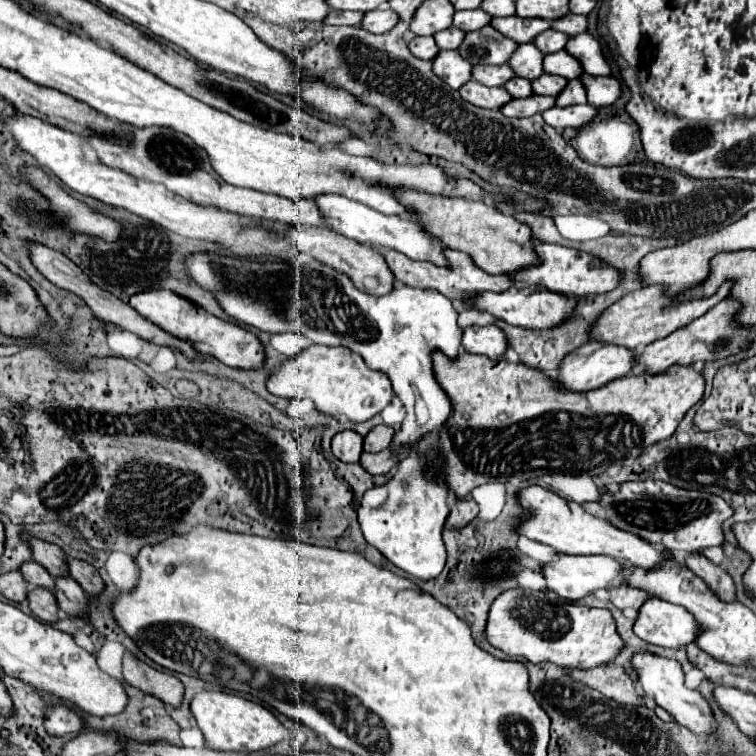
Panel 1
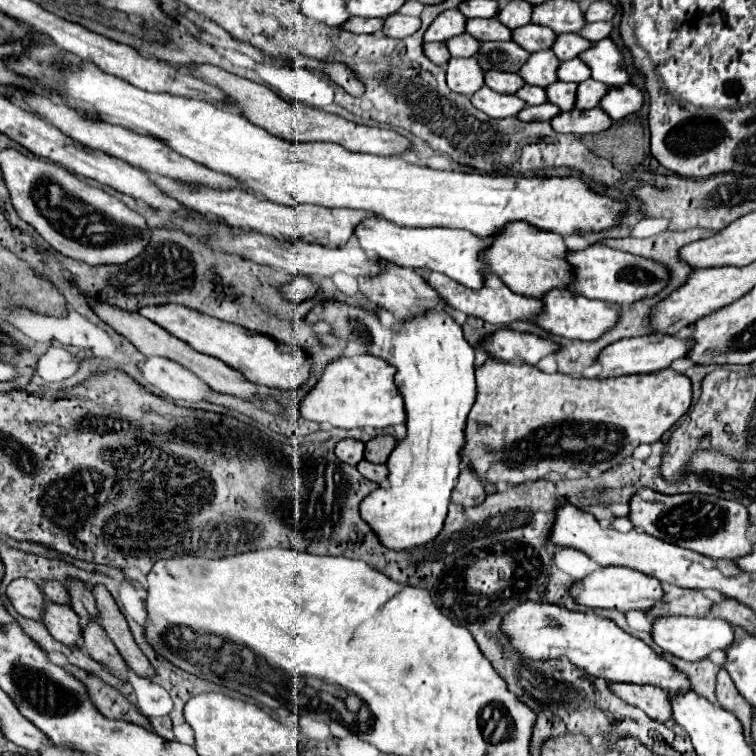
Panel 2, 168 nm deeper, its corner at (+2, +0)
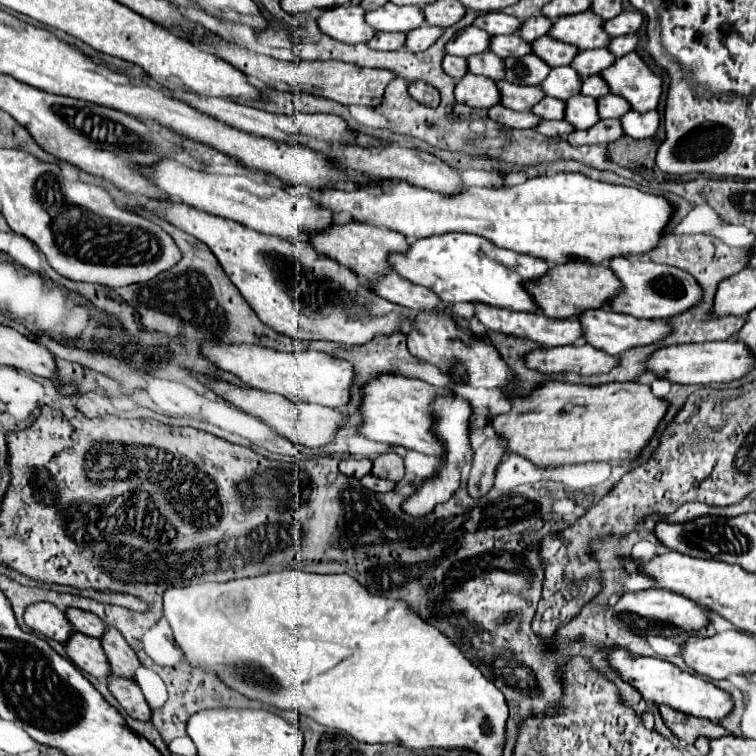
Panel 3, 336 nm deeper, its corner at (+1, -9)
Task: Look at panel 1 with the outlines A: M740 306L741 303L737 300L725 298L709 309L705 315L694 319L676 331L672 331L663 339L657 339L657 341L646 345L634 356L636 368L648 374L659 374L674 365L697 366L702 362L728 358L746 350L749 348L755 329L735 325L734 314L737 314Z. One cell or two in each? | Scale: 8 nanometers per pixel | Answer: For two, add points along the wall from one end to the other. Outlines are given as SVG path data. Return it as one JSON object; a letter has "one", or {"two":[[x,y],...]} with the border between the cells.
{"A":"one"}

